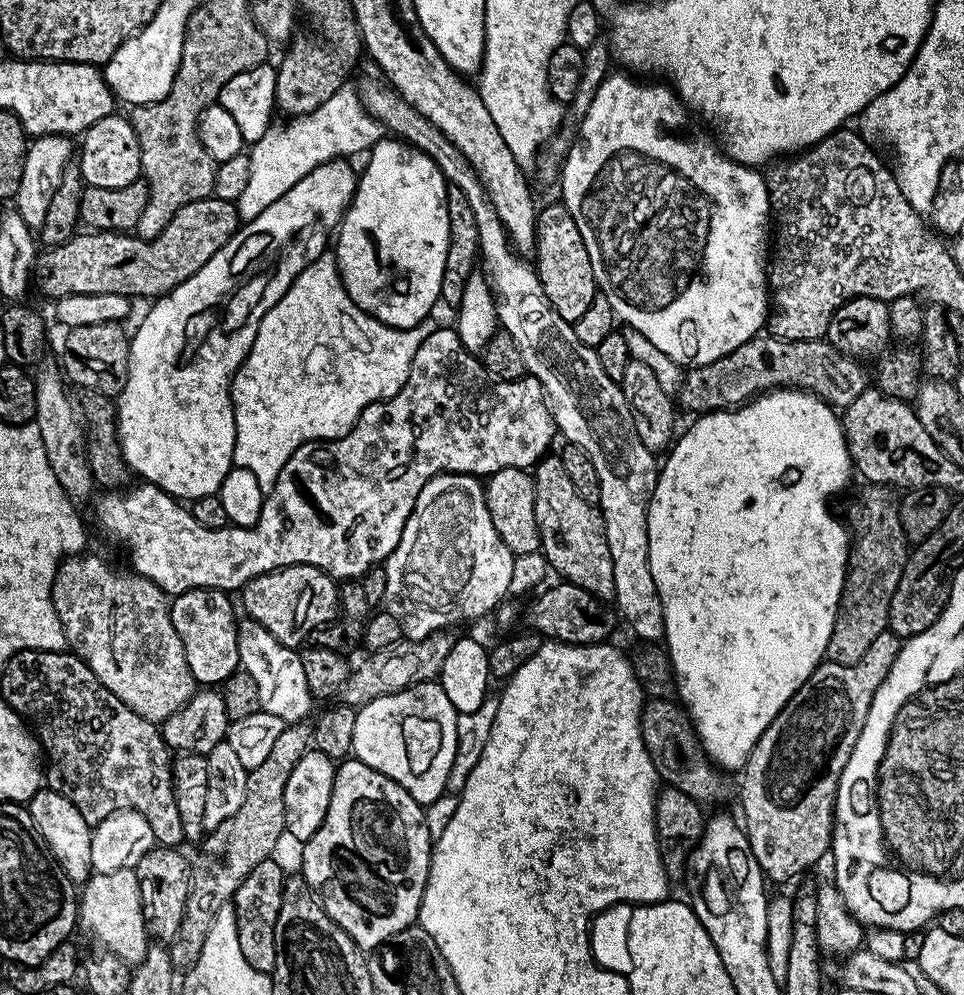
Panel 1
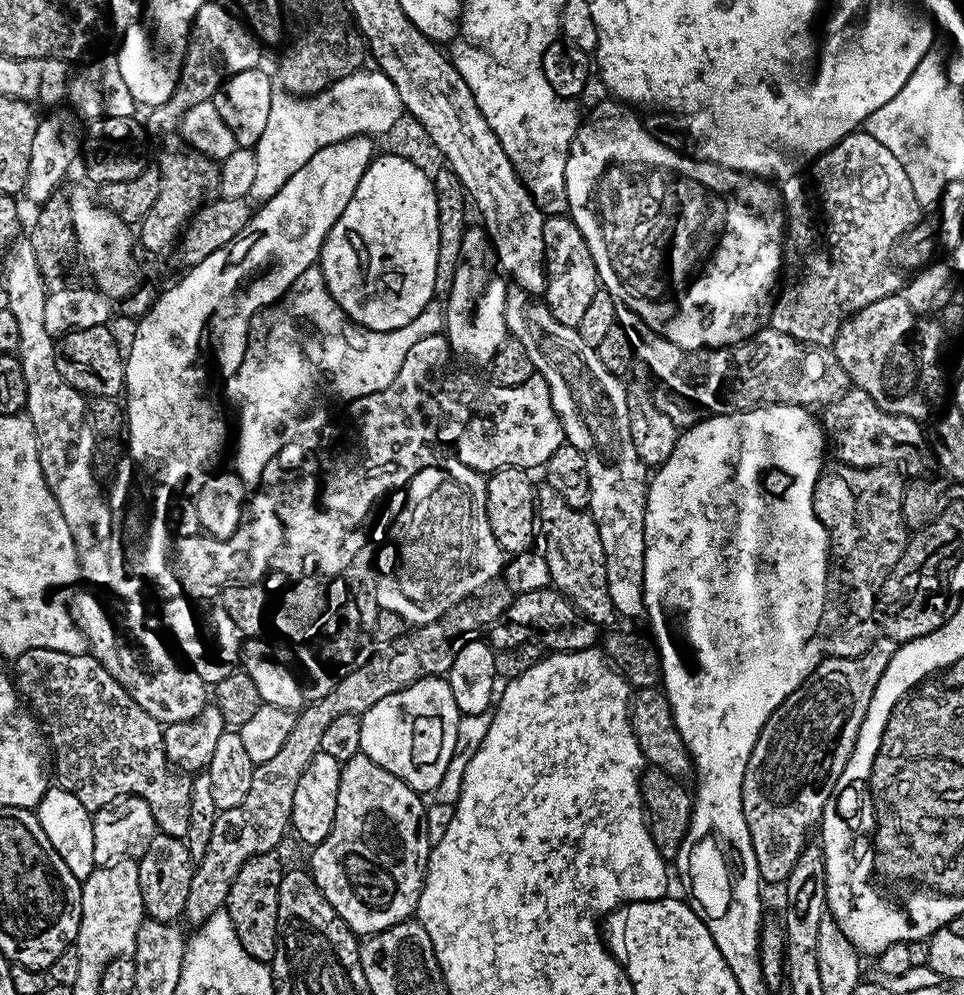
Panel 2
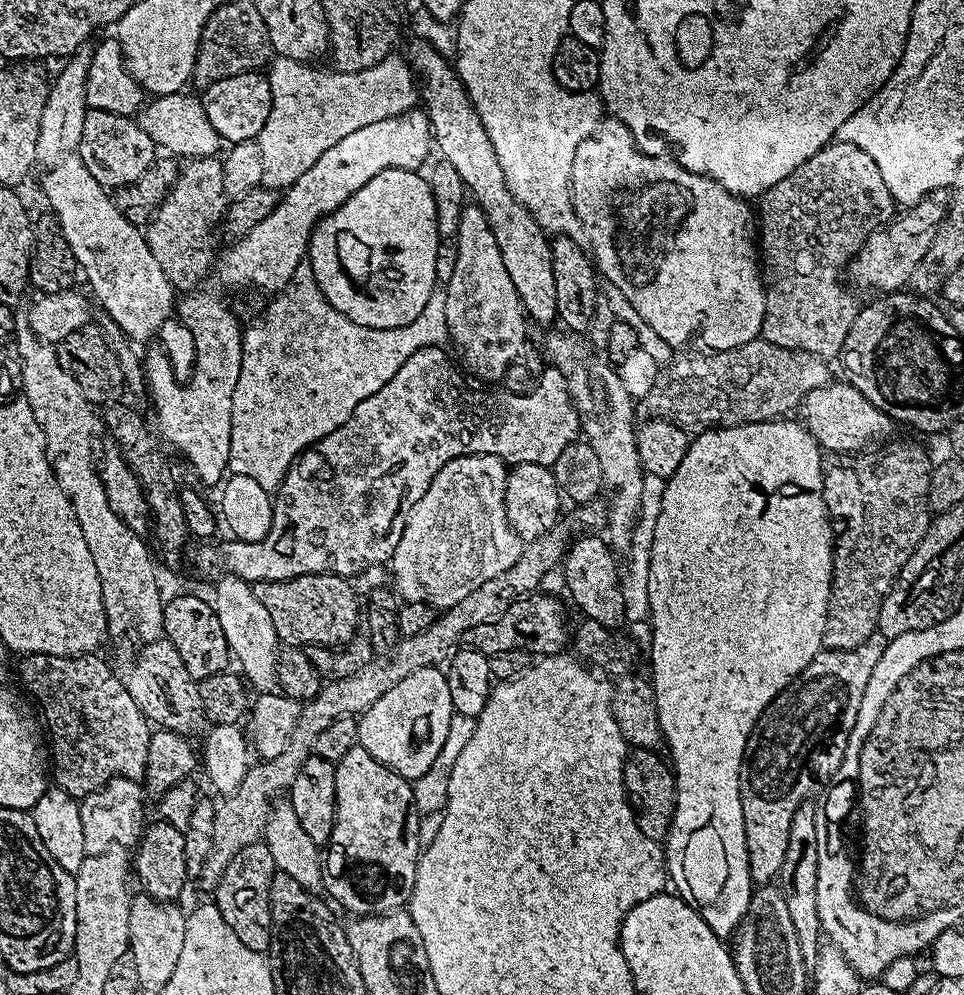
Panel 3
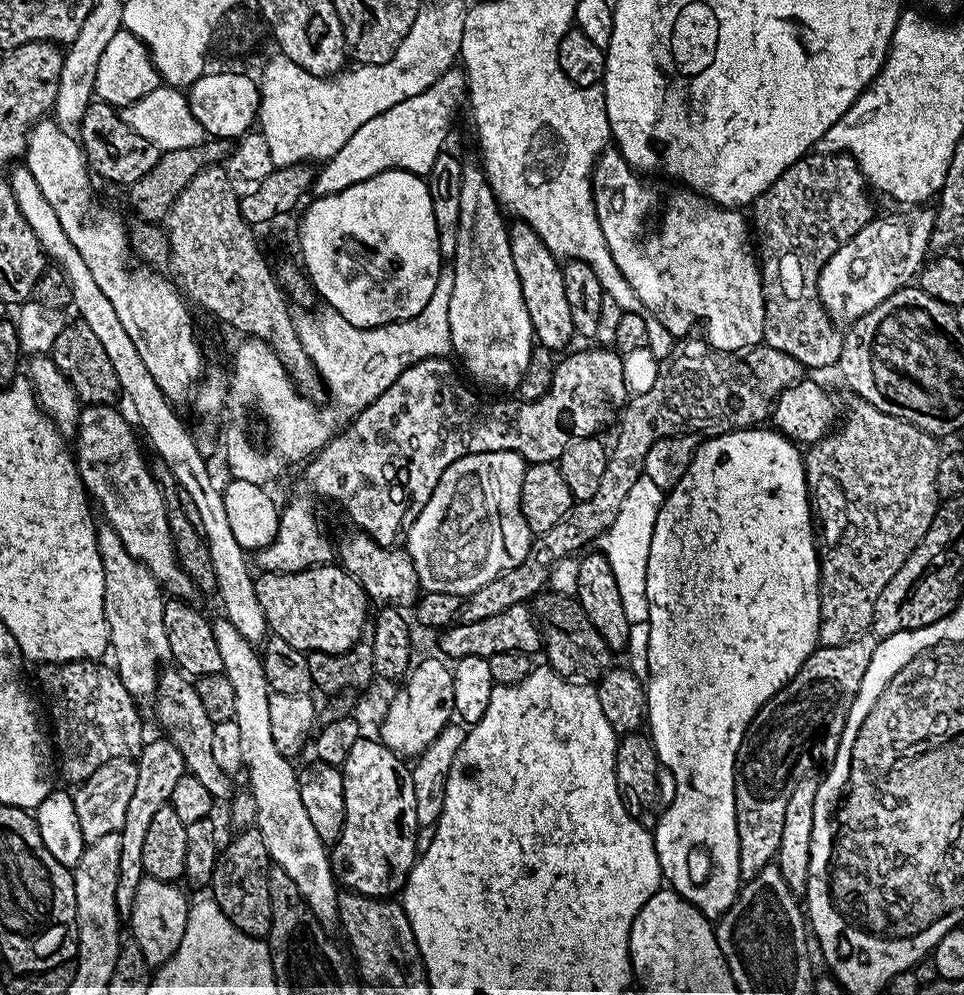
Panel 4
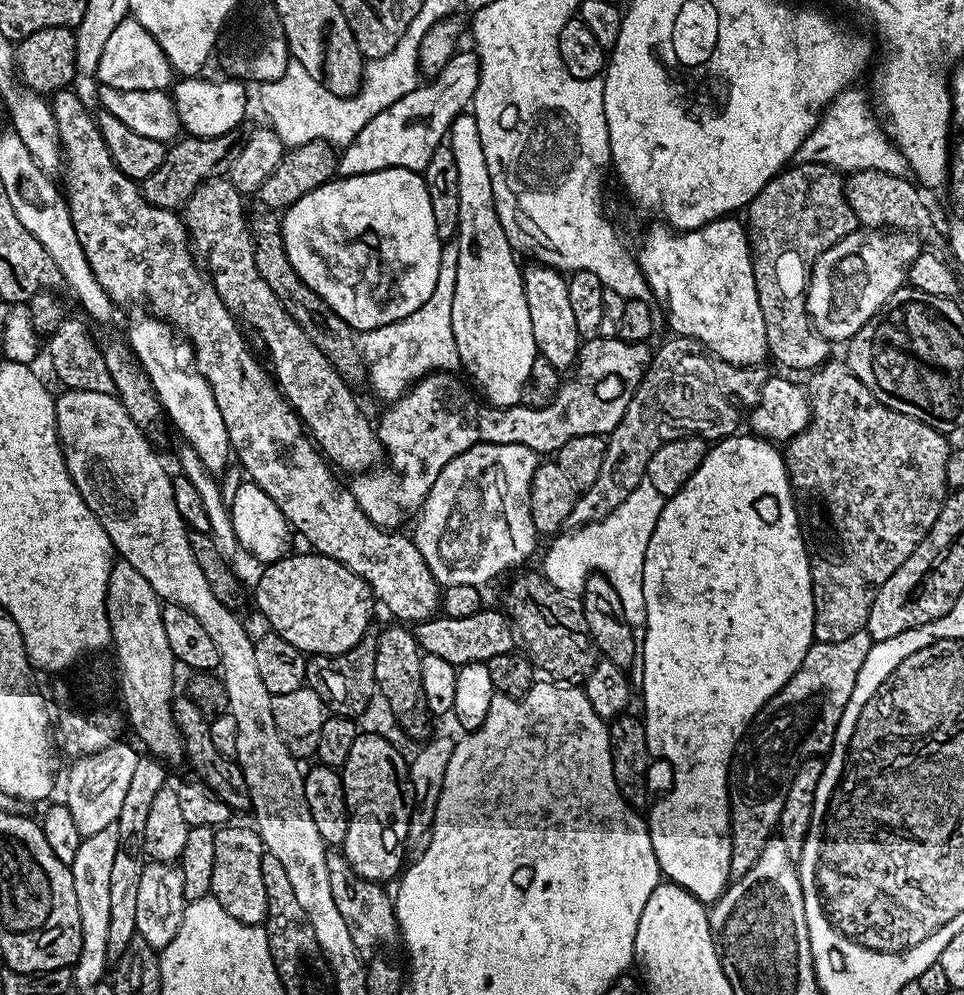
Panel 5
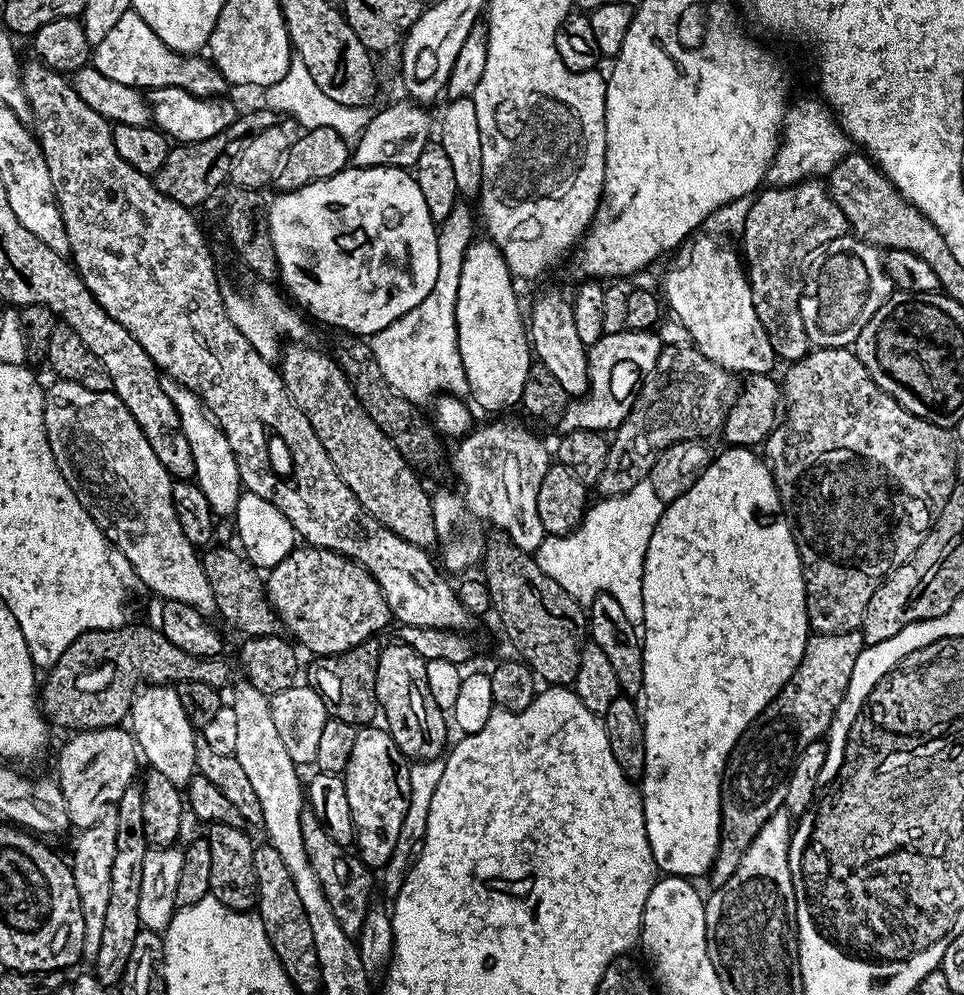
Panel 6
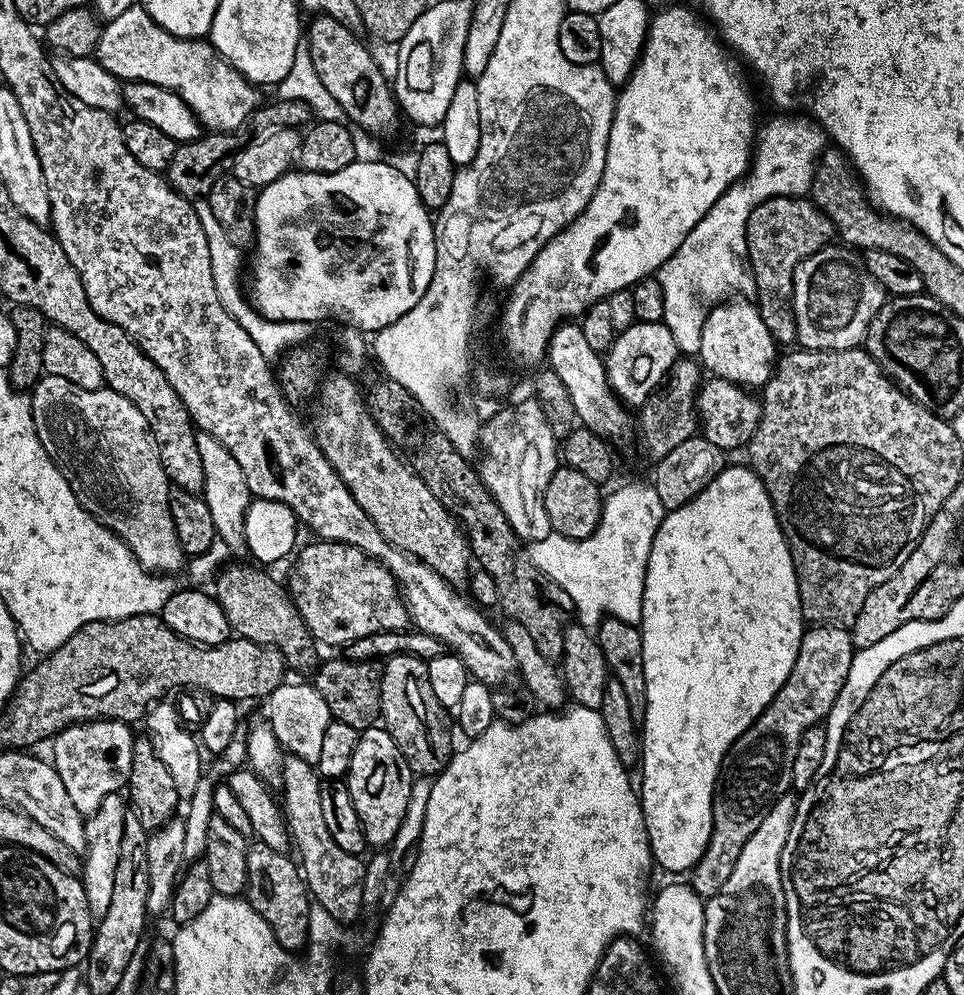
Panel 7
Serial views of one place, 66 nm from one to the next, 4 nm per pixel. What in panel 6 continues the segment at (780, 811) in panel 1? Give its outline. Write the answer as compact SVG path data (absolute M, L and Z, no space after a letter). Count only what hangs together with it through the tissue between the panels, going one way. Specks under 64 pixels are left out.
M859 630L809 635L806 650L784 689L732 747L720 783L720 845L710 873L713 885L730 882L758 830L784 807L788 779L792 777L798 754L810 742L827 737L834 714L850 686L854 662L858 662L858 654L864 647L864 634Z

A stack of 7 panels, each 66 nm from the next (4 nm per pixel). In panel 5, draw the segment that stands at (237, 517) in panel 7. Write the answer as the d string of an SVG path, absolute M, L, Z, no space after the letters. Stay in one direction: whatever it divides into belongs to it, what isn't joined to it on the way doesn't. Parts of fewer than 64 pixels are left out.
M138 310L128 328L127 345L151 382L152 390L159 398L161 411L170 418L177 432L185 439L187 447L195 450L199 460L212 474L218 474L232 454L229 432L218 404L214 401L209 382L191 367L191 359L182 354L174 338L172 326L165 319Z

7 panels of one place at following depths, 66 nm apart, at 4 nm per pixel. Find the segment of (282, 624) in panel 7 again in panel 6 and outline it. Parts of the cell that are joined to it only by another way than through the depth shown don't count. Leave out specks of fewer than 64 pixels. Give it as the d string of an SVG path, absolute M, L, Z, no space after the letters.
M239 551L203 553L204 573L214 590L216 612L228 624L233 624L248 638L274 636L281 631L282 625L268 600L265 581L261 573Z

